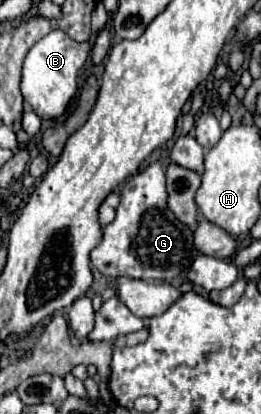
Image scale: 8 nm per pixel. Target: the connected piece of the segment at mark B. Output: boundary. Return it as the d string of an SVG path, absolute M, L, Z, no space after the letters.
M56 29L50 31L48 35L44 35L26 55L24 59L24 67L22 67L22 95L24 101L28 101L32 105L32 109L42 117L42 119L58 119L68 103L72 101L72 97L78 91L78 83L76 83L76 75L78 69L84 65L86 57L90 53L90 43L78 43L72 41L64 31Z

